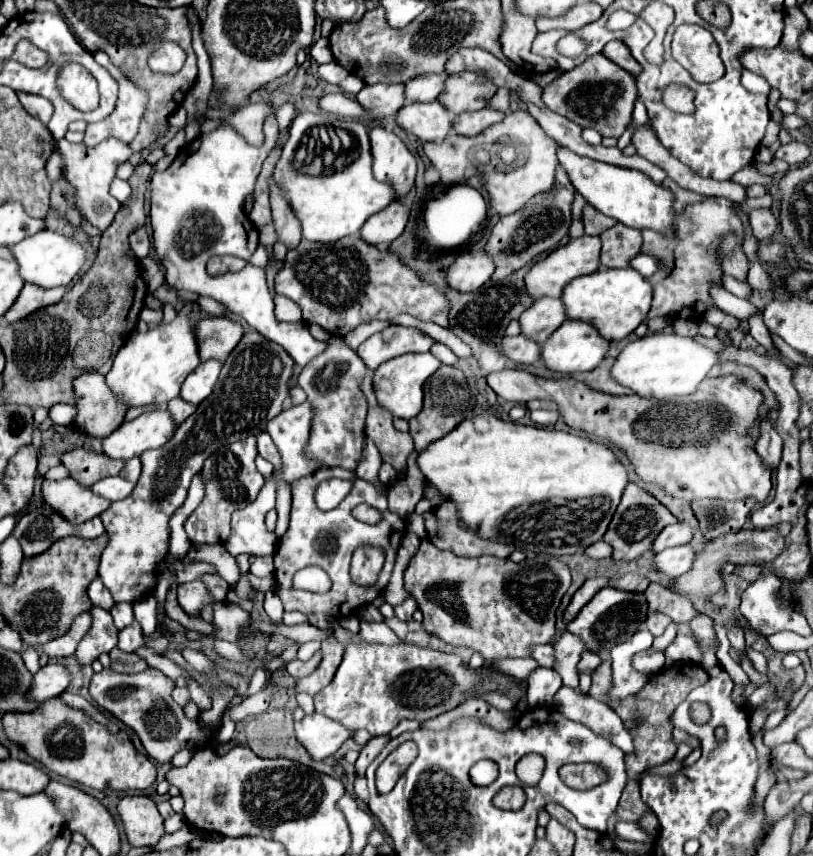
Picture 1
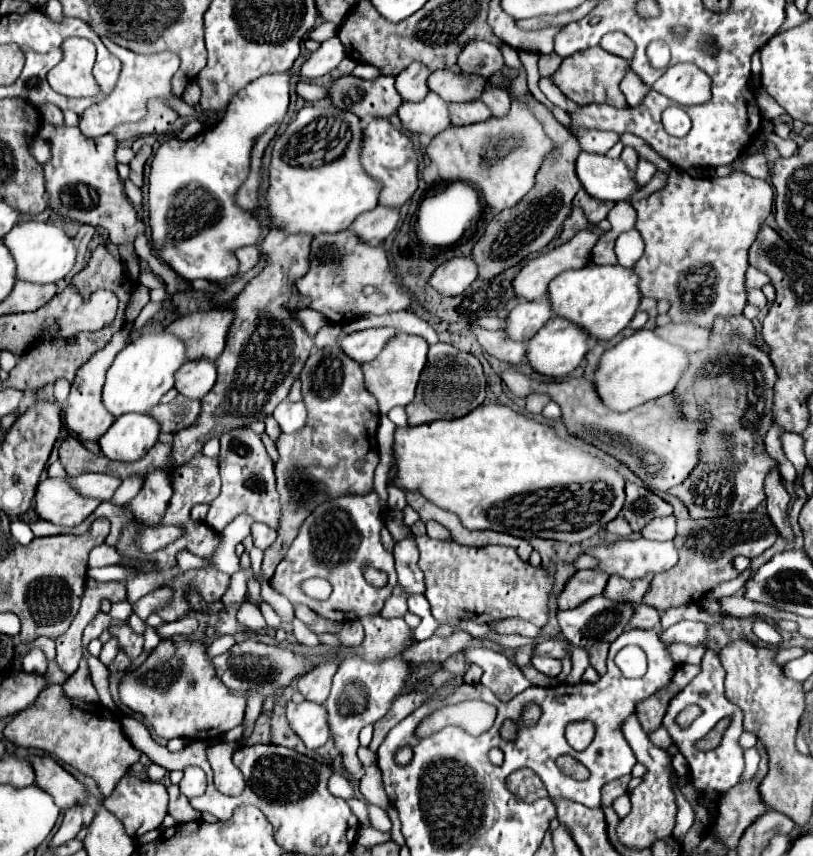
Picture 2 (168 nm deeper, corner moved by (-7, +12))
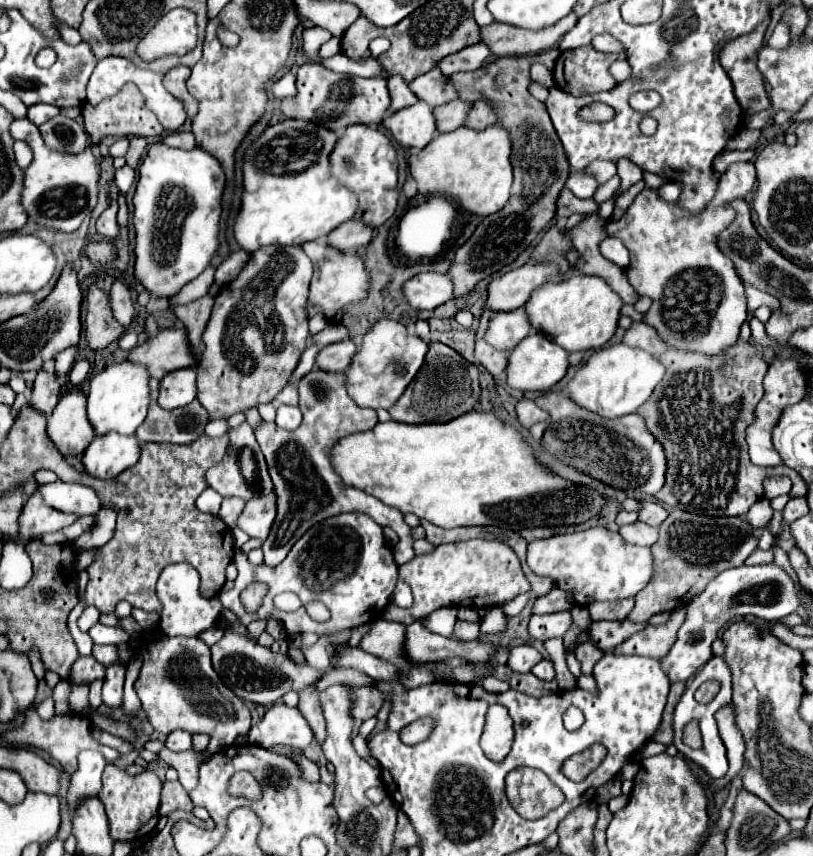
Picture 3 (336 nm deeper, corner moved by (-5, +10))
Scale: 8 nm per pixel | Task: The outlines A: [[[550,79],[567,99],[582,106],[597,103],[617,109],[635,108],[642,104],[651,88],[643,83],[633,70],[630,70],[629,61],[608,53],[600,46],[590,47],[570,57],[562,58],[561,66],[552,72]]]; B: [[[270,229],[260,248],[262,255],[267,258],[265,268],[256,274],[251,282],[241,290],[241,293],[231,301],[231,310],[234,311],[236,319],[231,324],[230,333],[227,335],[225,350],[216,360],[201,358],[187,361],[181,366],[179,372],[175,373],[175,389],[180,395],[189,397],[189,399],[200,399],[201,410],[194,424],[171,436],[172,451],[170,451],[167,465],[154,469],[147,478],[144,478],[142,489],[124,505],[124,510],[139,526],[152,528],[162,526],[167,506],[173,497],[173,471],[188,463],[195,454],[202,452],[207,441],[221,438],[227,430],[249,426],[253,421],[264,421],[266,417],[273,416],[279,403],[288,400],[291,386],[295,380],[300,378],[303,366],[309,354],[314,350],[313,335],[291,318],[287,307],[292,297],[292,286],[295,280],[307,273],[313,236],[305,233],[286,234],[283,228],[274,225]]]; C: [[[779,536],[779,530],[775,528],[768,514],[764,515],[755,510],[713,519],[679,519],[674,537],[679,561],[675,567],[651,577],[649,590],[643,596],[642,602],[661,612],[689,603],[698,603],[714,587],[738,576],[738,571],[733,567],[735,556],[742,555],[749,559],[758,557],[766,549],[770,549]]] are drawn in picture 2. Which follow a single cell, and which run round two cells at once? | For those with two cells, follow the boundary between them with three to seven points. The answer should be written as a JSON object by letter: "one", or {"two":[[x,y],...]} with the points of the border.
{"A":{"two":[[629,69],[619,86],[628,106]]},"B":{"two":[[216,360],[217,377],[212,387],[200,400]]},"C":"one"}

